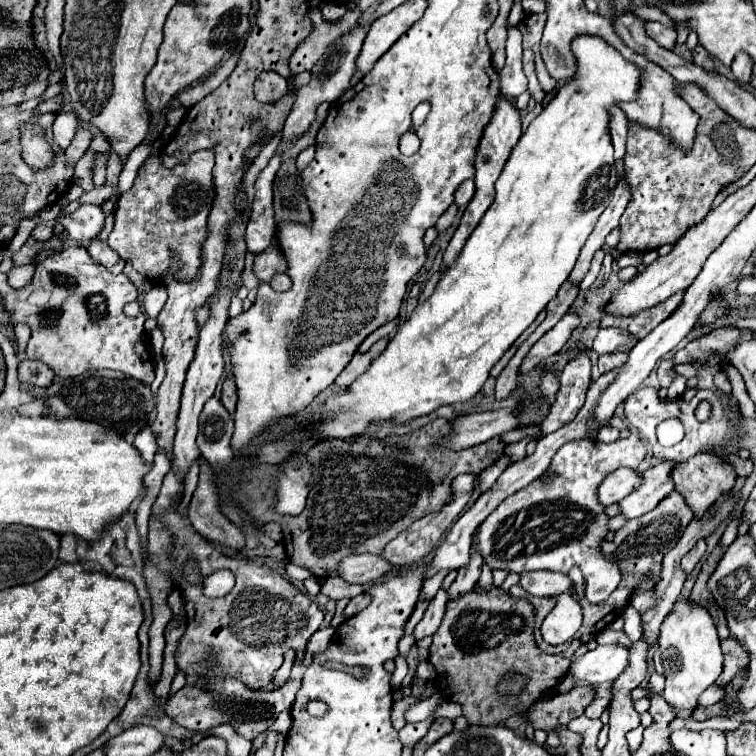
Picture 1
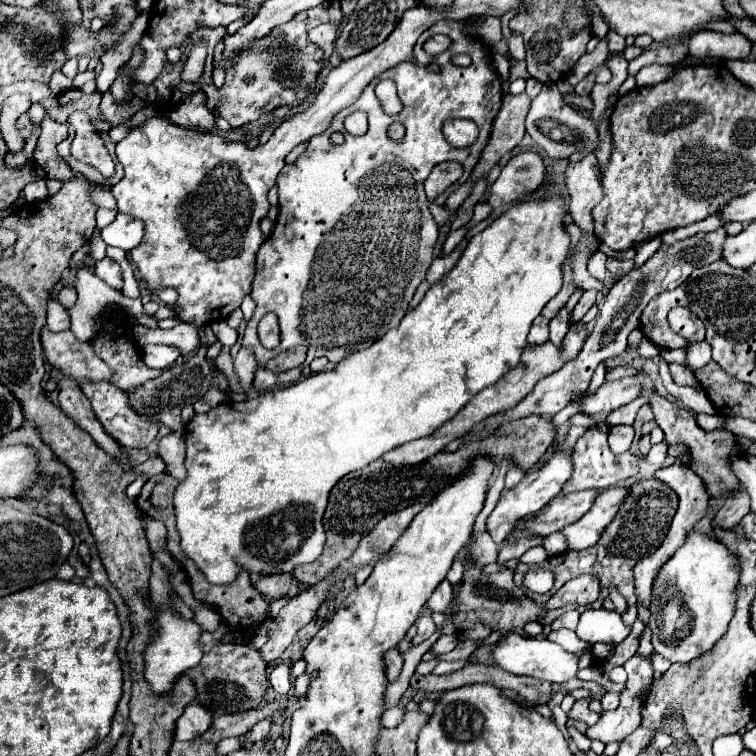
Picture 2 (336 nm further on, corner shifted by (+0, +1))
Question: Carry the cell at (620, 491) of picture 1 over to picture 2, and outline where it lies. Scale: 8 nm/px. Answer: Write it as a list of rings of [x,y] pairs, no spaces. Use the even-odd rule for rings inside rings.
[[[584,490],[568,496],[558,494],[556,498],[550,500],[546,510],[542,510],[534,520],[526,524],[526,528],[540,536],[548,536],[552,532],[564,530],[568,524],[574,524],[576,520],[580,520],[580,516],[584,516],[588,508],[592,508],[598,494],[600,490]]]

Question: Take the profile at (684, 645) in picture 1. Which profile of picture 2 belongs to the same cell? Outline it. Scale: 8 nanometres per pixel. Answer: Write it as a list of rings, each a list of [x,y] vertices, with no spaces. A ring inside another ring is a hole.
[[[692,532],[672,560],[656,576],[652,598],[652,646],[662,658],[674,664],[686,664],[708,652],[726,632],[734,614],[734,588],[738,582],[736,556],[712,536]]]

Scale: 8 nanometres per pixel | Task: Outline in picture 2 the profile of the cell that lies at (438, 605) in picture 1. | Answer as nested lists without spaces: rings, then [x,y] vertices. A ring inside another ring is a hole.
[[[444,580],[438,588],[436,588],[436,592],[430,596],[430,600],[428,600],[428,608],[432,608],[434,612],[446,612],[448,610],[448,606],[450,606],[450,602],[452,602],[452,598],[454,598],[454,590],[452,590],[452,586],[450,586],[450,582],[448,580]]]

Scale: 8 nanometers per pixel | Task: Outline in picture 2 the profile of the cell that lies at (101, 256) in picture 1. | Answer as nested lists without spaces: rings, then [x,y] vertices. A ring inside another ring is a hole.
[[[102,258],[102,260],[98,260],[96,262],[96,266],[94,266],[94,272],[96,272],[96,276],[100,278],[100,280],[104,280],[108,286],[112,286],[112,288],[116,288],[116,290],[122,290],[122,270],[120,270],[120,266],[118,266],[118,262],[116,260],[112,260],[112,258]]]

